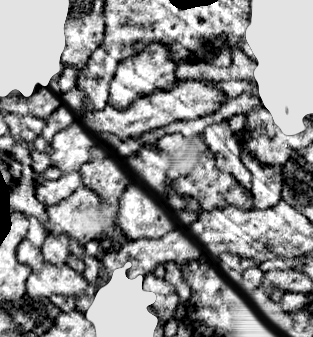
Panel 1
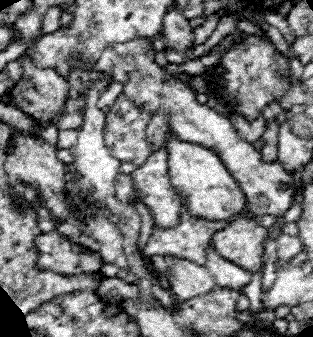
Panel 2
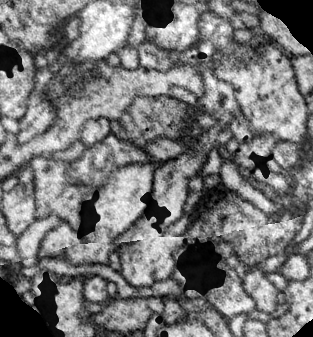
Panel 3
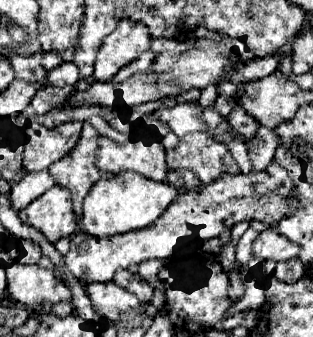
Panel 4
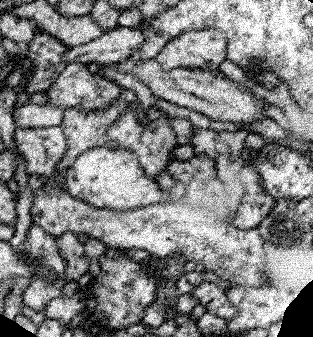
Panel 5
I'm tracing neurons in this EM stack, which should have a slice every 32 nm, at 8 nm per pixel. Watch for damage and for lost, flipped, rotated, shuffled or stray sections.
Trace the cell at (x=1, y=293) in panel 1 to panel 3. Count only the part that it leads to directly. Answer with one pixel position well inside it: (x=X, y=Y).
(x=71, y=326)

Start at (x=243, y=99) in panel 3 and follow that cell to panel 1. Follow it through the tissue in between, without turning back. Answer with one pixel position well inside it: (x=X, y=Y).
(x=310, y=185)

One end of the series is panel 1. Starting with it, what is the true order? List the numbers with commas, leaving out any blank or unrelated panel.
1, 5, 4, 2, 3

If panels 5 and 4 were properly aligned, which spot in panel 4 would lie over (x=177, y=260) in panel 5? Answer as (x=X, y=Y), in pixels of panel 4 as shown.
(x=224, y=233)

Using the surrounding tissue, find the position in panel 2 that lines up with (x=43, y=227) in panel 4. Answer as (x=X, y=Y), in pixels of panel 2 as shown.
(x=259, y=244)

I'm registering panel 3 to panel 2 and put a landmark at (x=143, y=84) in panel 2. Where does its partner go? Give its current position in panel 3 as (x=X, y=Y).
(x=199, y=125)

